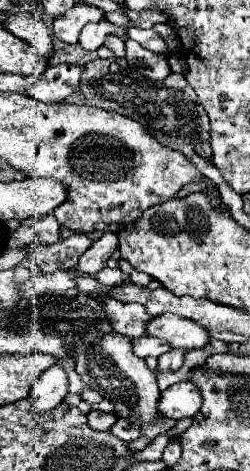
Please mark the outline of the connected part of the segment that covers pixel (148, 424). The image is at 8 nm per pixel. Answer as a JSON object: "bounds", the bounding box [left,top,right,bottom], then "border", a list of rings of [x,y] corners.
{"bounds":[76,336,176,440],"border":[[[104,336],[94,344],[80,344],[78,356],[76,356],[76,372],[78,376],[96,392],[102,396],[108,396],[108,400],[114,402],[116,414],[120,418],[130,418],[136,424],[142,426],[142,434],[148,440],[154,440],[156,436],[164,434],[170,426],[176,424],[176,420],[168,418],[162,422],[154,422],[154,416],[158,412],[156,402],[160,398],[160,390],[156,384],[156,374],[148,370],[142,358],[138,358],[132,352],[132,342],[126,336]]]}

